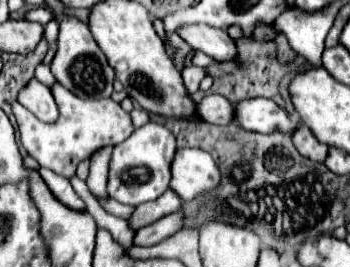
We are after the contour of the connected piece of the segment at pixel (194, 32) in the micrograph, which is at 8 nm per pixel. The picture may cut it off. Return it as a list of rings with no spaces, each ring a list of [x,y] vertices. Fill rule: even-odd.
[[[193,24],[181,26],[179,34],[193,50],[201,50],[217,62],[237,62],[239,58],[239,50],[225,30],[211,28],[207,24]]]

